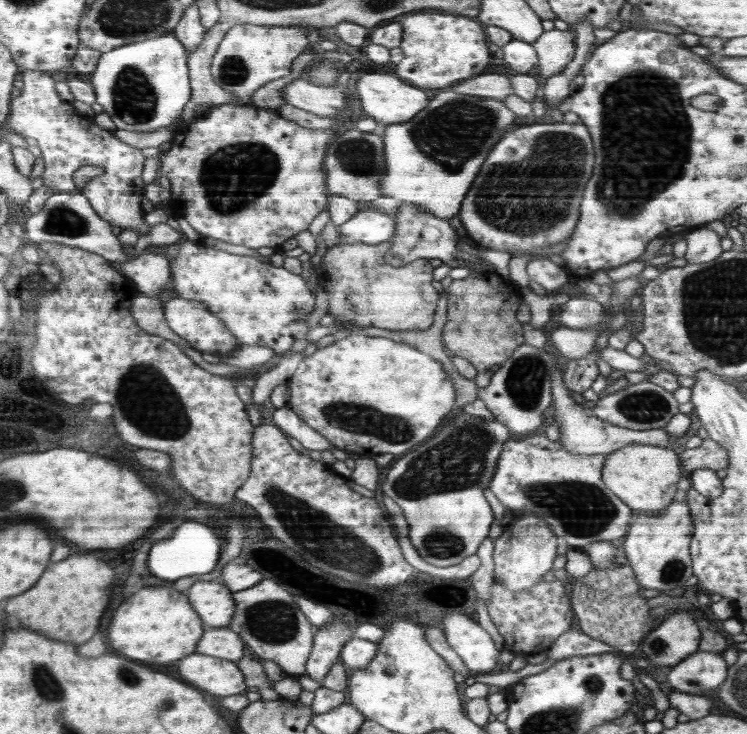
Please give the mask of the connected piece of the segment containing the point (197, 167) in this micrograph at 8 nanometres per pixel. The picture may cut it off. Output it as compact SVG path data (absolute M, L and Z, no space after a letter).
M232 103L211 105L208 112L200 117L196 117L189 123L182 124L175 136L172 137L171 148L162 160L160 166L160 174L170 180L170 190L172 199L183 204L179 214L181 214L196 232L210 238L214 238L220 242L228 242L230 244L242 244L248 248L262 248L269 246L270 248L281 248L285 240L300 234L302 230L306 230L312 220L316 218L322 211L326 210L330 195L327 192L325 184L325 153L327 146L333 138L332 127L326 129L310 129L304 128L292 120L287 120L278 112L262 109L254 103L244 105L234 105Z

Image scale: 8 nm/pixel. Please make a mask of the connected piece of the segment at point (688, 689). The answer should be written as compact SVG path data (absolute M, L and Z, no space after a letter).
M698 651L675 664L667 675L676 691L702 695L724 682L727 665L722 654Z

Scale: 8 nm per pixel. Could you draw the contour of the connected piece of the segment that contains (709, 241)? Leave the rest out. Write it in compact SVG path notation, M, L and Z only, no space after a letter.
M700 226L685 235L687 251L683 256L688 263L710 262L723 253L721 236L706 226Z

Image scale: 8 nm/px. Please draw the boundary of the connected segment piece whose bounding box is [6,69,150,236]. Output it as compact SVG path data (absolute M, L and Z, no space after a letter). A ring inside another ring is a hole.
M23 69L19 78L24 82L20 96L10 102L6 126L10 131L24 138L37 140L42 151L45 165L43 185L52 192L80 192L89 201L96 215L112 226L135 229L139 236L148 233L150 226L144 220L145 212L141 207L145 182L142 181L143 165L146 158L141 150L129 146L115 136L113 130L95 123L94 118L76 111L69 101L64 101L56 93L54 74L41 70ZM94 165L102 167L104 173L92 178L83 188L78 188L72 175L80 167Z

